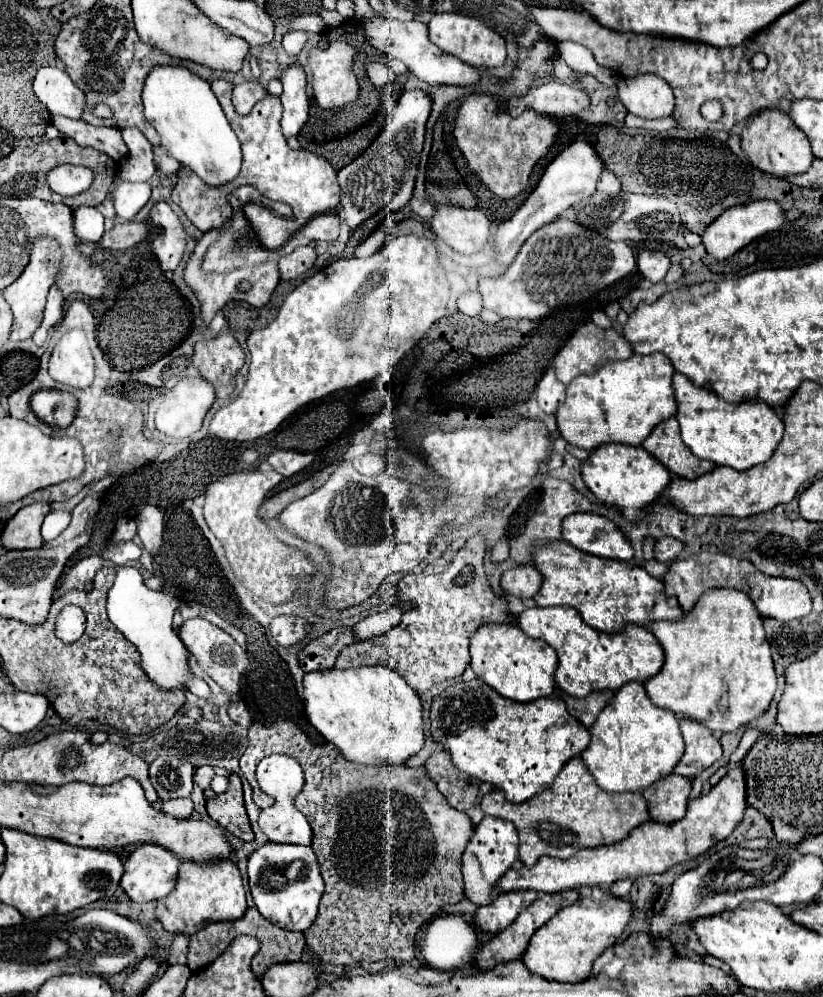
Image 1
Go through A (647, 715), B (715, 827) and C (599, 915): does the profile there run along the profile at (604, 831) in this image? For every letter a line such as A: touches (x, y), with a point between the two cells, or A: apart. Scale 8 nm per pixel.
A: touches (598, 785)
B: touches (581, 849)
C: apart

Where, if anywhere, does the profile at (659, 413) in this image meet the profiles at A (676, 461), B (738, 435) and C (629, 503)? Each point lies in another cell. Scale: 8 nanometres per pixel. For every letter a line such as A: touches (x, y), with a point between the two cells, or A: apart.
A: touches (656, 427)
B: touches (674, 394)
C: touches (615, 443)

